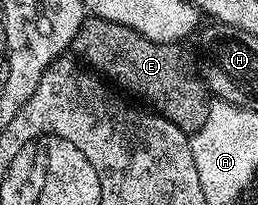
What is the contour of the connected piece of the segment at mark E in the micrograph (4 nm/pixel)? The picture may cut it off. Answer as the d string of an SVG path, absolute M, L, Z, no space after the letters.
M93 16L87 17L80 32L76 32L72 47L73 53L78 53L77 57L91 71L97 72L103 79L109 80L115 87L123 86L127 90L127 92L125 91L127 95L139 94L153 113L168 119L172 124L176 124L176 128L180 128L189 136L195 134L200 128L204 128L204 120L208 120L212 95L207 90L201 73L196 69L195 59L193 62L188 55L182 54L182 49L183 47L178 44L153 42L140 36L140 32L132 32L132 28L124 28L124 24L112 24L112 20Z

